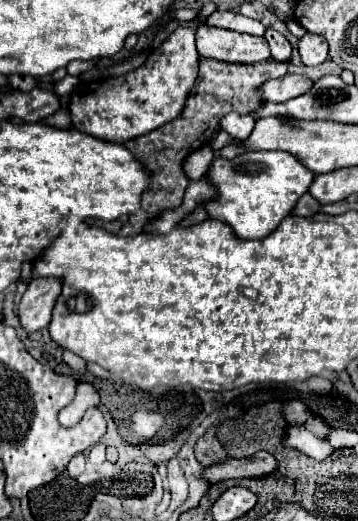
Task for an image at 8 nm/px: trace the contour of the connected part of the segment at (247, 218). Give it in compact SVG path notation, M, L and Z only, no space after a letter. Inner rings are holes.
M244 152L232 160L216 156L204 174L206 182L216 188L216 196L204 202L210 218L228 224L240 240L260 240L274 232L278 224L292 212L296 200L308 192L314 174L304 168L290 152Z

